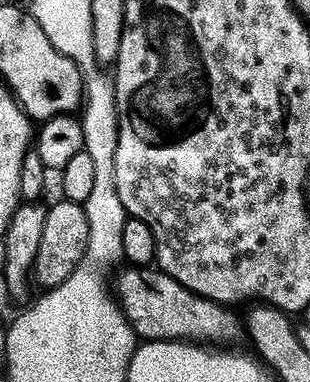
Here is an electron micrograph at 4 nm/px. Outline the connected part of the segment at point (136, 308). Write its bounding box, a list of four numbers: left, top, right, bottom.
[114,265,242,345]

